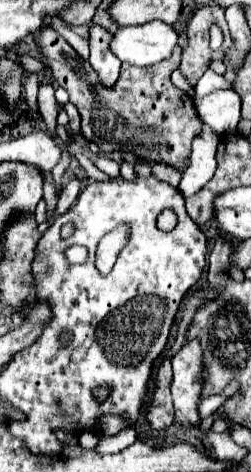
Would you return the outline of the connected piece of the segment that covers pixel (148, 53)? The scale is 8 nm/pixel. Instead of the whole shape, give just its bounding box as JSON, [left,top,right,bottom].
[110,22,178,66]

